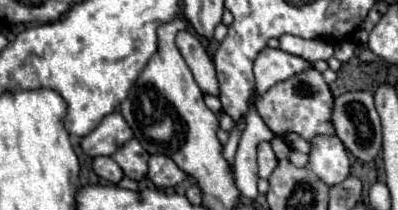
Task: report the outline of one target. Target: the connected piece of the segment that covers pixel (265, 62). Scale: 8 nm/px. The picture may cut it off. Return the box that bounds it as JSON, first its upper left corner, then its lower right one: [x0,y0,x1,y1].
[254,47,312,93]

